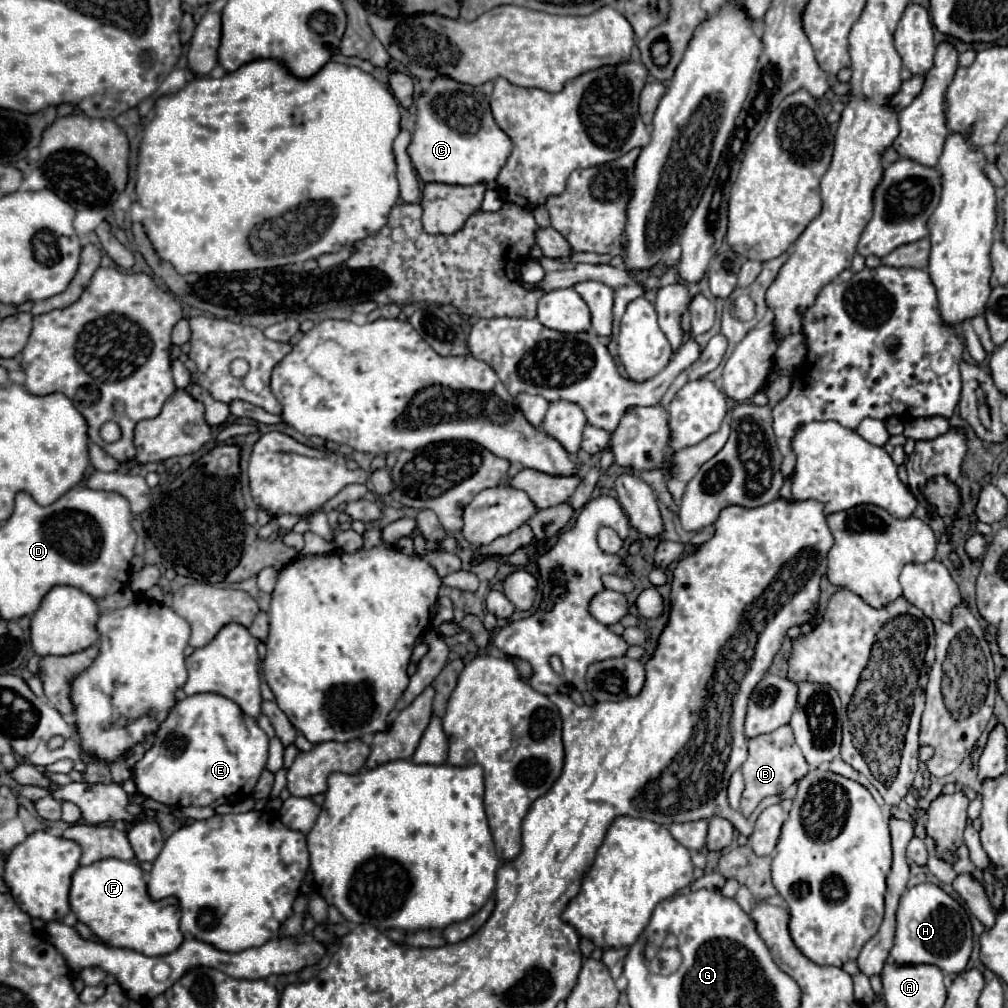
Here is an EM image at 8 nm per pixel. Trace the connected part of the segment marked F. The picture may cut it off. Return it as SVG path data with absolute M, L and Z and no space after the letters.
M101 859L93 865L79 867L73 875L69 901L77 919L91 927L91 931L111 947L125 947L157 957L173 953L183 941L179 931L181 917L175 899L151 899L139 863Z

